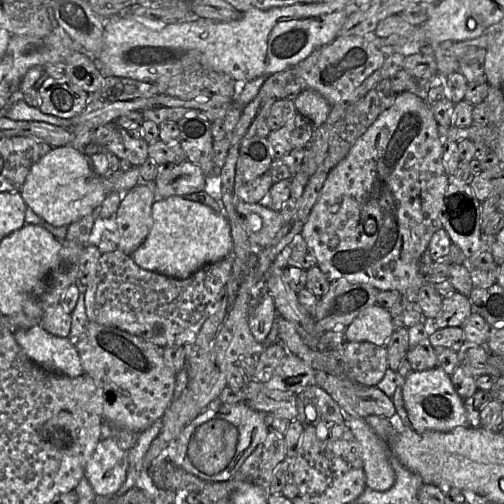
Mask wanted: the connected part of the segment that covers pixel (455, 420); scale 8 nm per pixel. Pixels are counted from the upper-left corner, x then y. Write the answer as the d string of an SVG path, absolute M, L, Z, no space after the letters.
M435 367L412 371L401 379L402 394L410 426L417 433L449 432L460 426L468 426L466 402L456 393L450 376L441 368Z

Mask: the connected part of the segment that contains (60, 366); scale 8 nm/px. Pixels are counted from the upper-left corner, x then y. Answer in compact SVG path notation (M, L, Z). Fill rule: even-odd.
M40 324L14 331L16 342L34 363L72 378L84 374L75 341L52 335Z

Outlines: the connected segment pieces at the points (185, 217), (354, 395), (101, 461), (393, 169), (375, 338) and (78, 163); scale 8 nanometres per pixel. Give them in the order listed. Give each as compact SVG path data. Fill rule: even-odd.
M174 195L154 202L150 232L131 257L143 269L185 279L202 266L229 256L232 249L230 224L224 215L207 205Z
M316 371L314 384L327 392L347 417L366 418L370 415L392 418L396 415L390 397L376 386L365 386L334 375Z
M104 438L98 442L84 472L97 496L113 496L123 485L130 449L121 447L114 438Z
M410 92L397 94L393 104L381 113L367 131L357 139L348 154L330 171L300 233L300 237L314 253L317 266L330 281L345 279L352 283L373 286L379 291L396 290L404 297L414 296L425 285L433 286L443 298L457 292L448 278L429 278L420 271L419 267L419 260L428 249L433 234L442 228L442 199L450 182L450 175L443 165L442 153L443 142L439 135L438 123L426 101Z
M378 304L364 309L345 329L346 341L370 342L385 346L394 333L388 309Z
M65 145L52 148L32 166L20 190L20 194L25 204L31 208L43 221L55 227L60 227L68 226L84 216L93 213L97 209L99 212L99 207L111 191L118 191L119 193L124 194L138 183L138 166L134 166L126 172L115 171L110 172L107 175L99 175L94 171L92 161L87 155L84 155L71 145Z

